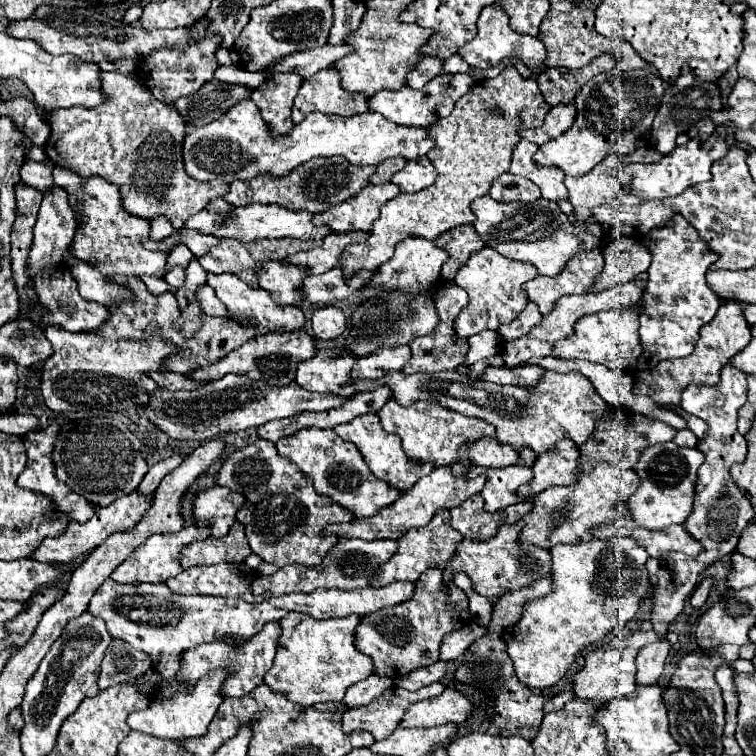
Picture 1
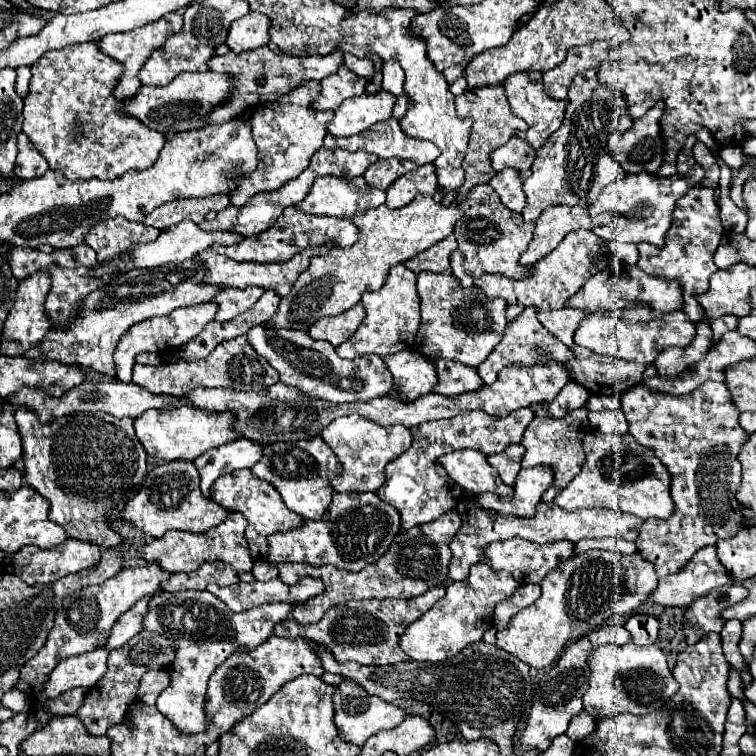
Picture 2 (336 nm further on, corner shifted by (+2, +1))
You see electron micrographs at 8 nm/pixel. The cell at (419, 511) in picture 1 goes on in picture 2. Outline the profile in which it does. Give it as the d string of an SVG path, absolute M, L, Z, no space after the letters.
M335 494L331 506L321 520L305 520L297 530L269 536L269 562L303 562L309 566L337 566L359 572L367 564L377 562L401 530L401 518L391 504L385 504L377 494Z

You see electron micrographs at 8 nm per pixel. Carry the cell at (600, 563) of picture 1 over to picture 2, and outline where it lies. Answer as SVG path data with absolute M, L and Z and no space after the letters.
M589 550L561 560L541 582L541 598L515 614L509 626L497 632L497 648L517 656L531 668L545 668L567 646L567 642L595 630L605 620L621 612L637 612L657 588L653 566L639 554L617 554L609 550Z

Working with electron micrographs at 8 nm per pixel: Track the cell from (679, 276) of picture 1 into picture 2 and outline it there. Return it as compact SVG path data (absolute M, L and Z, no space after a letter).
M705 186L691 188L681 200L677 200L677 208L673 212L673 224L667 232L667 242L661 248L653 248L653 244L637 244L639 246L639 262L637 266L657 278L677 280L683 290L683 309L689 320L699 322L703 318L702 307L695 300L695 294L707 292L709 278L719 268L713 262L713 252L719 246L723 234L719 206L715 202L715 190Z

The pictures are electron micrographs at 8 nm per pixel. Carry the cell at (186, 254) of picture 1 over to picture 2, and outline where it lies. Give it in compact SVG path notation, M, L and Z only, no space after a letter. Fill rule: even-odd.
M189 258L181 264L165 264L161 268L135 268L133 272L125 272L119 278L111 280L105 288L91 292L81 306L81 316L71 324L67 332L49 330L45 340L37 348L25 352L27 358L43 358L43 360L59 360L63 364L79 364L85 368L99 370L101 374L115 376L113 352L123 332L127 332L133 324L143 322L155 316L167 316L177 308L195 306L201 302L211 302L213 294L225 288L213 288L213 284L201 284L201 268L197 268L197 260ZM179 270L183 272L183 280L179 284L167 282L167 274Z

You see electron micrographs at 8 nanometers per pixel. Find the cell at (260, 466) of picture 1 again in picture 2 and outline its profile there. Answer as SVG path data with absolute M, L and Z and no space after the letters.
M237 470L233 474L225 474L225 476L217 478L213 488L211 488L209 498L213 502L221 504L223 508L227 508L229 512L237 510L247 518L249 526L245 530L245 538L247 538L249 554L251 554L253 562L267 562L267 556L269 556L267 538L273 532L285 532L285 530L293 530L293 528L301 528L301 524L305 522L305 518L297 516L295 512L289 512L289 508L285 508L281 496L279 496L279 492L271 484L265 484L265 480L257 480L257 476L251 474L251 470Z

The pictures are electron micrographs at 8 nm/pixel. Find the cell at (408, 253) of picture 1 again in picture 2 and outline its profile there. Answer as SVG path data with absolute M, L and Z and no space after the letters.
M397 264L389 270L387 284L377 292L365 292L361 298L361 304L365 306L365 318L359 324L353 338L337 346L337 354L341 358L357 358L363 354L395 354L399 350L413 348L413 336L417 336L417 328L421 326L421 314L419 314L419 300L415 290L415 272L409 272L405 264Z

